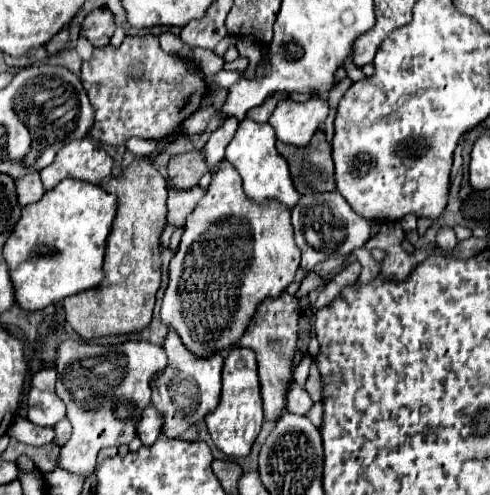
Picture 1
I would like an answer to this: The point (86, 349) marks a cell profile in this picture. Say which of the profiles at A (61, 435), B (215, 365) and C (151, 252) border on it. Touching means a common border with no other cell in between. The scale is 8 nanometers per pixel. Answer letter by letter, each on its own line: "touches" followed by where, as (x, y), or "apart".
A: touches (71, 431)
B: touches (159, 375)
C: touches (87, 340)

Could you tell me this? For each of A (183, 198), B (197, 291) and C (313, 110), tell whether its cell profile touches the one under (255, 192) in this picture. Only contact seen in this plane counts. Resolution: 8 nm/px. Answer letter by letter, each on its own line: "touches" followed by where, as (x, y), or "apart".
A: apart
B: touches (244, 192)
C: touches (273, 130)

